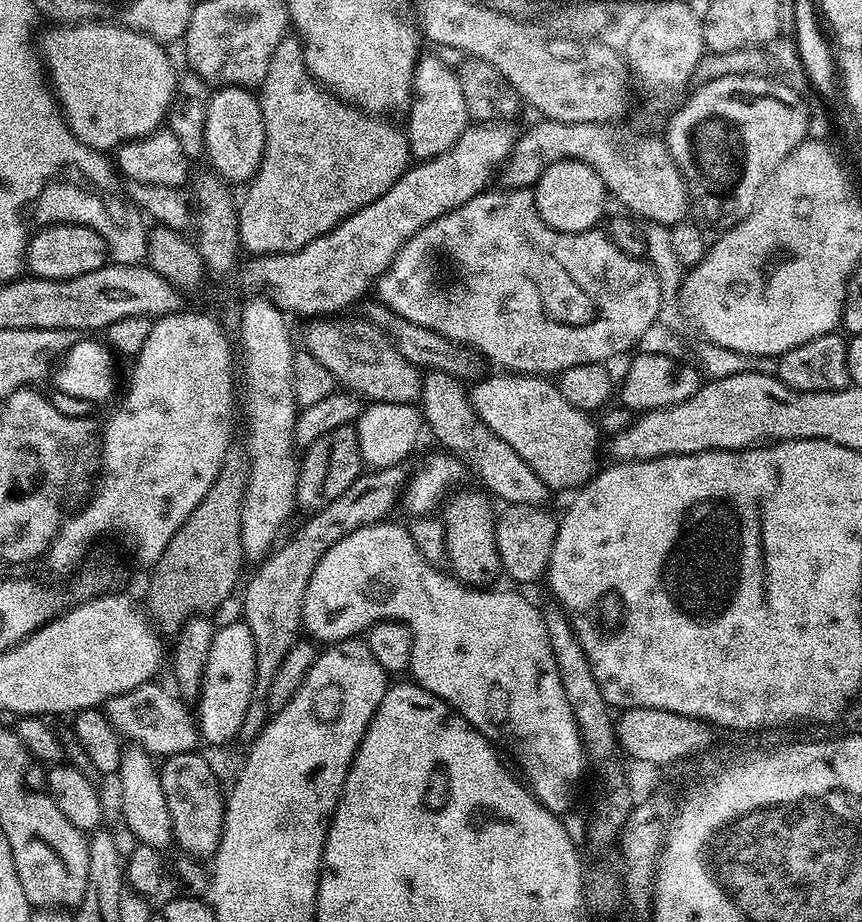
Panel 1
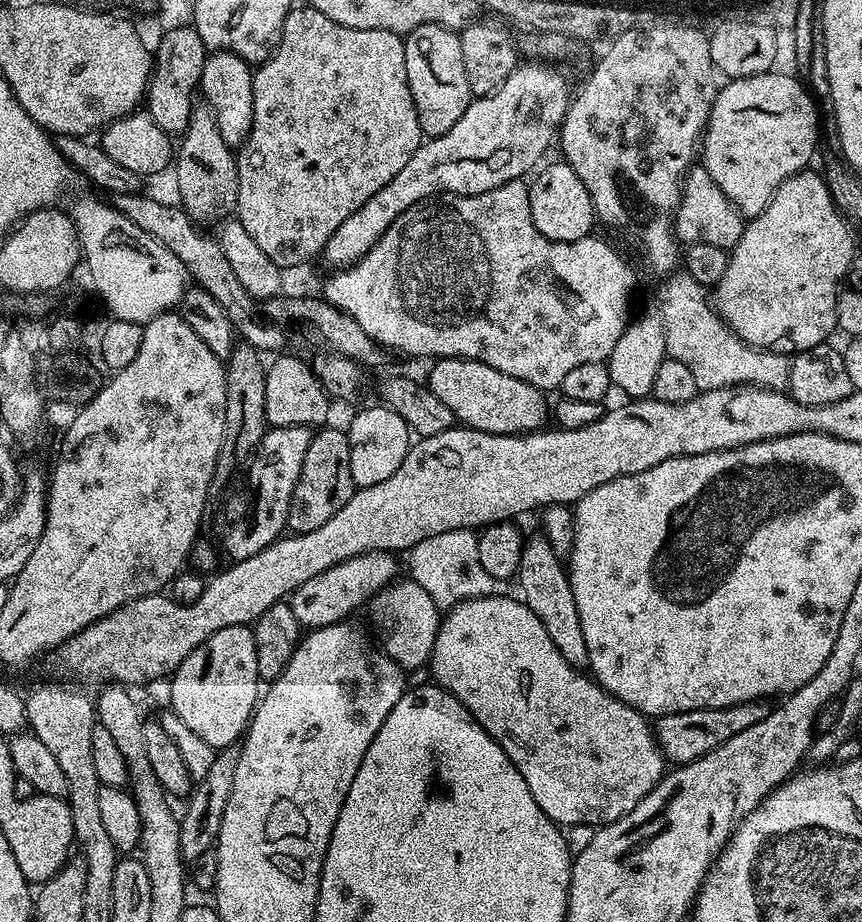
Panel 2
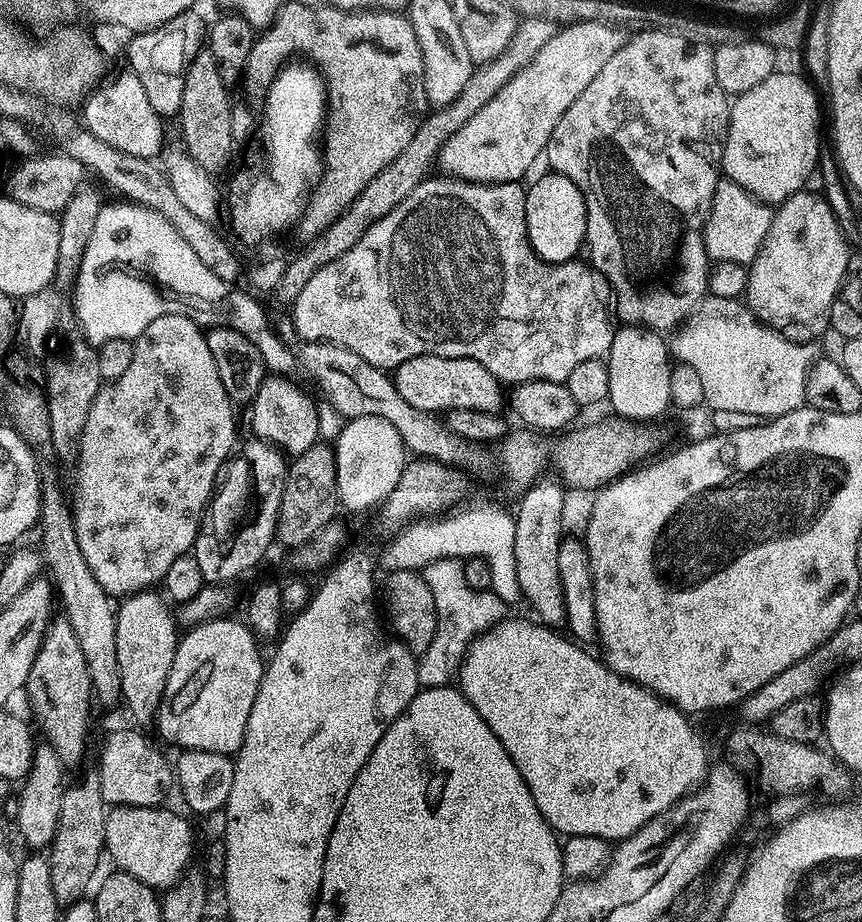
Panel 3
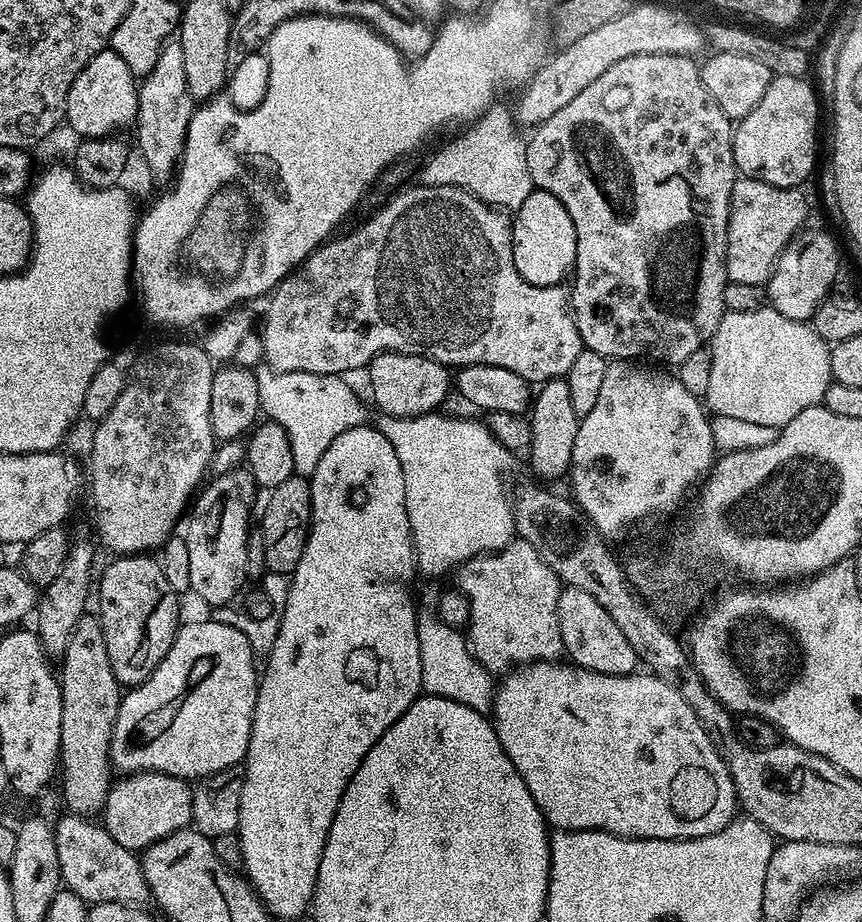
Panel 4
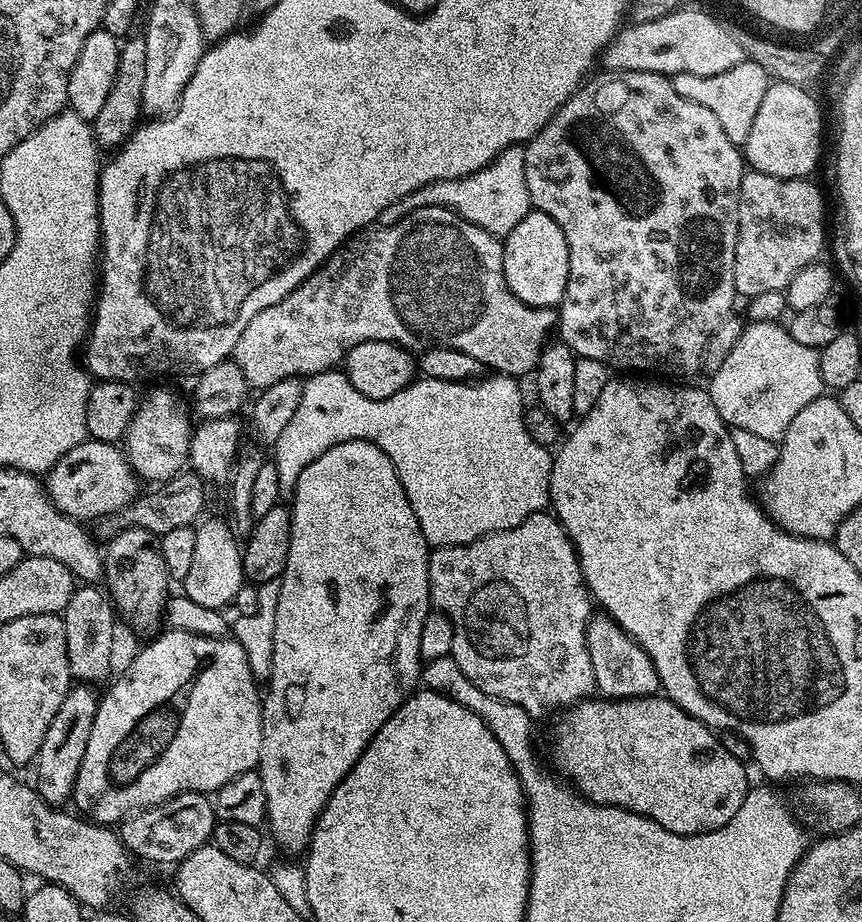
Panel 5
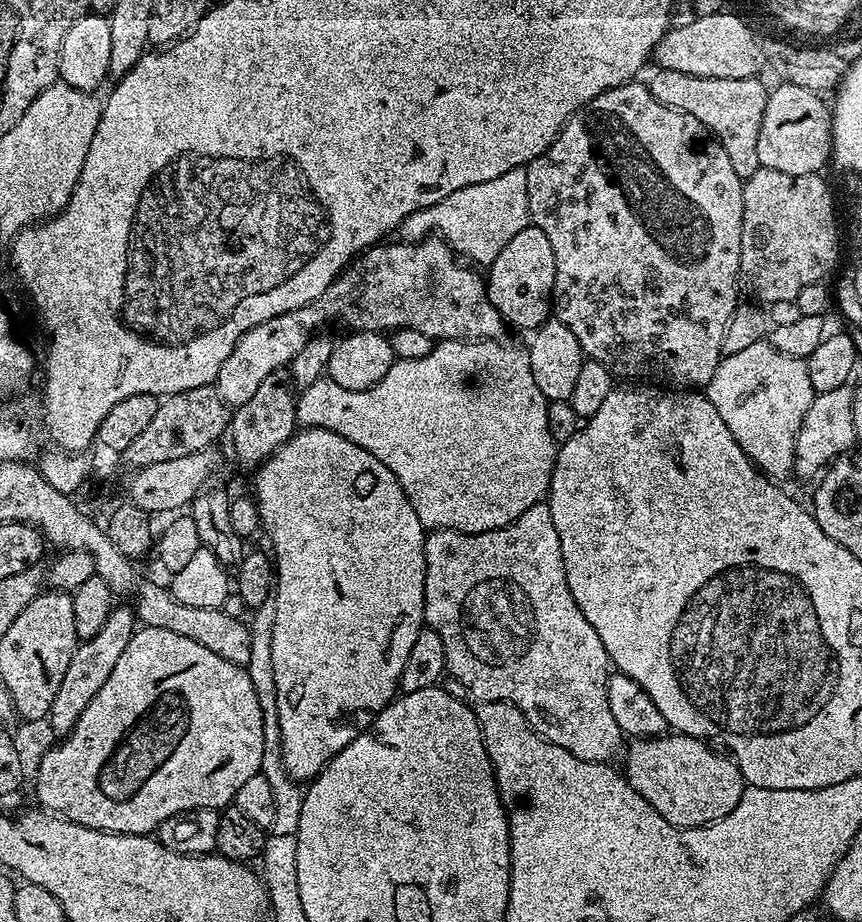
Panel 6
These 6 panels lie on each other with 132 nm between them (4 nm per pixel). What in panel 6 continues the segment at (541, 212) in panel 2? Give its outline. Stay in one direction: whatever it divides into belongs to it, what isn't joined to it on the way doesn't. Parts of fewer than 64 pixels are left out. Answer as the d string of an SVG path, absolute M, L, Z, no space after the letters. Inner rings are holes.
M534 226L518 230L518 234L514 234L514 238L510 238L510 242L506 242L506 246L502 246L498 258L494 258L494 262L487 265L486 283L488 300L498 310L505 325L512 327L513 324L516 328L528 328L527 330L539 328L545 320L549 319L550 313L553 311L554 250L550 247L546 234L542 234L542 230L538 230Z

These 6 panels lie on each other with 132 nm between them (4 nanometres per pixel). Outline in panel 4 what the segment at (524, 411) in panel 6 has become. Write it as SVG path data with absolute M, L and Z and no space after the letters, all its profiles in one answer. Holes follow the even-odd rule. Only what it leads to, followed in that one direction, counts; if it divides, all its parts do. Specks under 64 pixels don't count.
M267 366L255 369L261 413L271 423L282 426L290 438L294 454L294 473L305 478L322 462L322 454L330 450L330 442L346 430L365 423L369 418L362 401L347 384L343 375L327 376L309 372L275 372ZM435 410L426 412L423 416L384 418L378 424L380 431L386 434L388 441L394 446L394 450L398 454L398 462L402 466L402 474L406 482L406 514L412 531L412 548L416 551L416 566L423 575L425 572L428 576L440 576L443 572L448 571L448 573L451 573L457 566L472 560L478 555L499 552L514 539L516 530L516 523L512 517L510 492L509 489L508 492L504 489L504 472L510 471L512 468L513 453L508 452L506 446L502 442L498 442L498 438L494 438L494 434L488 429L488 425L483 419L463 420L460 416L439 416L440 414L439 411Z

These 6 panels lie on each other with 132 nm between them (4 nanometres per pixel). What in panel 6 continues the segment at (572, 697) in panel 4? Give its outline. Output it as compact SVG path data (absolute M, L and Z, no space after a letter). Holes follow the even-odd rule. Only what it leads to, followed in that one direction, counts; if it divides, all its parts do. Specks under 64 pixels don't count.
M664 734L655 739L633 739L630 744L628 785L674 827L701 828L726 818L738 806L746 787L745 778L735 760L719 756L711 743L697 736Z

